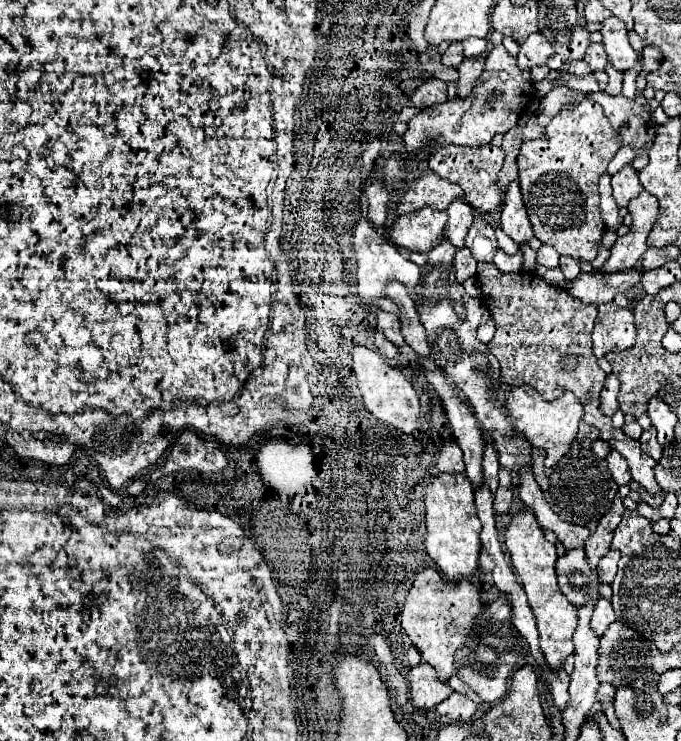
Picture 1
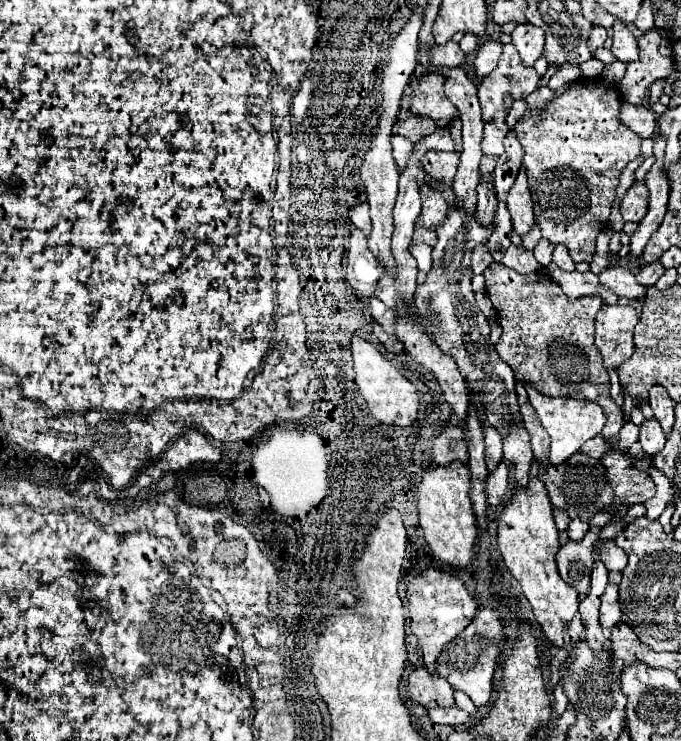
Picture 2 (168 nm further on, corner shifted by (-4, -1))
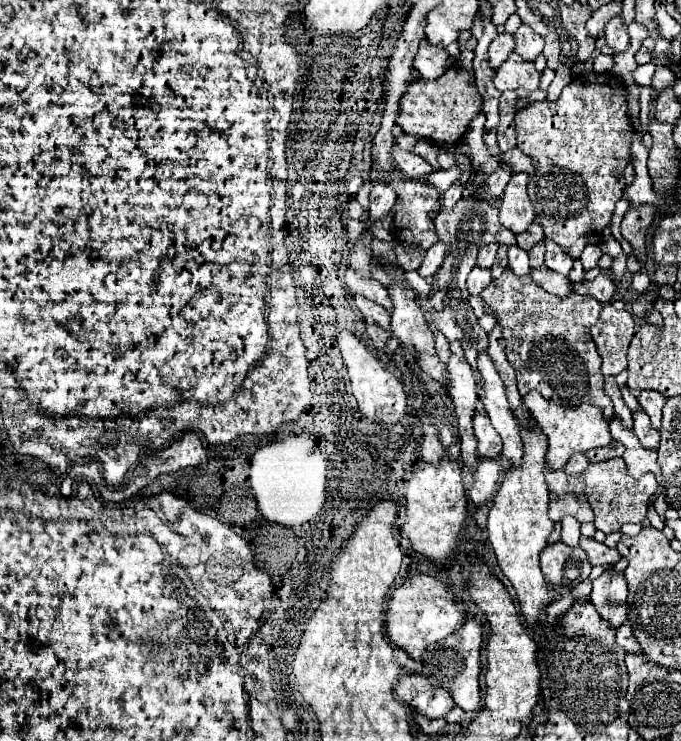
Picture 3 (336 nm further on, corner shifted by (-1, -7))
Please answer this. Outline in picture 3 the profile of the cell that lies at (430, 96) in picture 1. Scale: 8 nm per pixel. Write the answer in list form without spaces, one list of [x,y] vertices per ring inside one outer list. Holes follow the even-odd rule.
[[[456,65],[434,81],[426,81],[426,79],[412,81],[400,99],[396,125],[400,125],[402,131],[408,135],[424,137],[434,141],[440,149],[450,149],[460,143],[470,121],[480,111],[482,111],[482,97],[474,87],[474,71]]]

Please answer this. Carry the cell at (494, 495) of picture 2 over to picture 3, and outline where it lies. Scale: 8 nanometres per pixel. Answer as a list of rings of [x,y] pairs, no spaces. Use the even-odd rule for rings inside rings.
[[[480,459],[474,471],[474,481],[470,485],[470,499],[476,505],[484,505],[492,499],[498,481],[498,461],[496,459]]]

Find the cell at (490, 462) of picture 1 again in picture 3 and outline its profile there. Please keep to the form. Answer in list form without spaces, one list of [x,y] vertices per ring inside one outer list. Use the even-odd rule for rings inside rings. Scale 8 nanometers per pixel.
[[[478,407],[476,415],[474,415],[474,435],[478,439],[478,457],[496,459],[500,455],[502,439],[498,437],[496,429],[490,425],[490,419],[482,411],[482,407]]]

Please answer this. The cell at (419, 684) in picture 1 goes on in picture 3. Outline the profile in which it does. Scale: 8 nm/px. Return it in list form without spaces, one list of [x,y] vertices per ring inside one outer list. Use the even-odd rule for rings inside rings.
[[[418,673],[402,677],[394,689],[396,697],[410,705],[416,713],[428,719],[440,719],[450,713],[454,701],[446,689],[430,685],[430,681]]]

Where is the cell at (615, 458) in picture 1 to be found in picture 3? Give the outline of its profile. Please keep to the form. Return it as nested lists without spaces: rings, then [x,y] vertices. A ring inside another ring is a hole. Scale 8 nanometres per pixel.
[[[622,457],[588,465],[588,469],[582,473],[582,479],[584,479],[584,495],[596,515],[594,525],[606,535],[618,531],[624,523],[640,523],[646,517],[650,497],[656,493],[656,477],[652,473],[646,473],[642,475],[640,481],[632,479],[628,475],[628,469]]]

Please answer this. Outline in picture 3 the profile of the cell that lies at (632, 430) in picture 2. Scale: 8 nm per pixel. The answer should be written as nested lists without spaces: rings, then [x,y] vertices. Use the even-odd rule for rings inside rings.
[[[614,441],[614,445],[598,447],[598,449],[590,449],[590,451],[586,451],[584,455],[588,457],[590,463],[600,463],[600,461],[614,459],[614,457],[618,457],[618,455],[622,455],[622,453],[624,453],[624,447],[622,447],[618,441]]]

